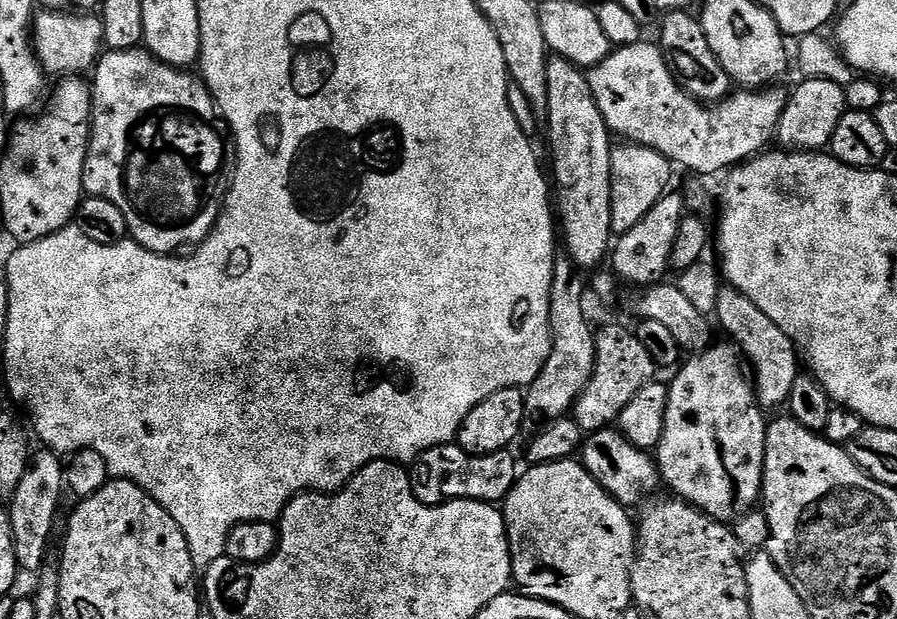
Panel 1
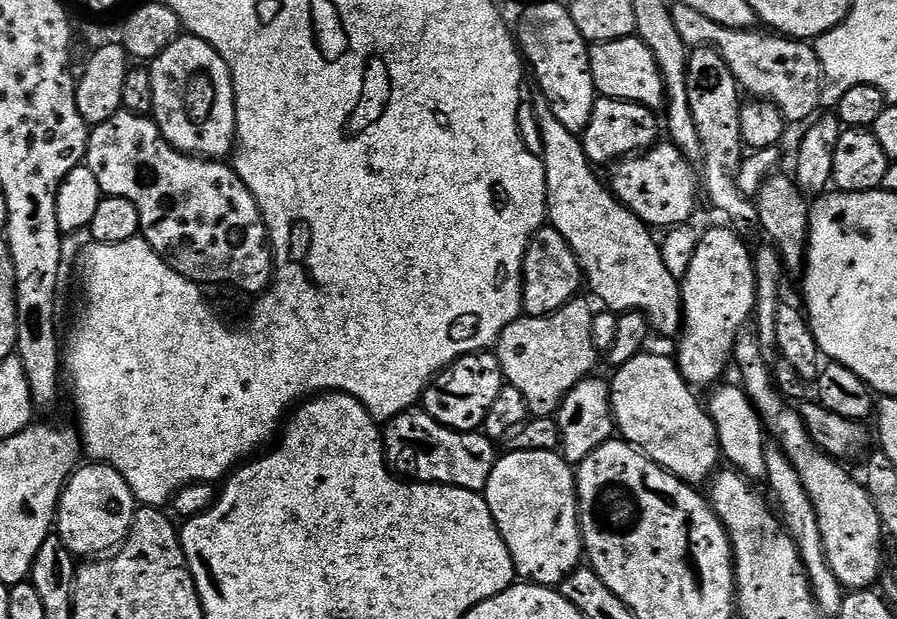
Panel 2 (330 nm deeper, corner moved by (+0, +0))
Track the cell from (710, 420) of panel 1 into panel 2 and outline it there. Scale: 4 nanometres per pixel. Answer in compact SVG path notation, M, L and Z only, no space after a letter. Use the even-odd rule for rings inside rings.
M731 227L712 228L701 235L698 246L694 250L694 258L690 258L690 270L682 278L680 297L684 303L684 322L680 340L680 356L678 363L680 373L689 385L712 384L721 379L724 367L732 360L732 347L736 344L736 334L743 324L753 319L756 310L756 275L754 274L753 253L743 244L741 233Z

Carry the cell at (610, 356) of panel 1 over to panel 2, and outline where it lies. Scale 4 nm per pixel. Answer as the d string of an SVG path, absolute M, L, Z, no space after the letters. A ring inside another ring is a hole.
M577 298L562 306L551 316L521 315L519 320L510 322L510 326L502 330L500 339L494 345L496 357L504 371L505 381L512 384L514 390L519 390L522 398L526 398L526 406L533 417L551 417L560 408L560 403L564 401L566 394L570 394L570 390L574 390L578 382L588 379L597 371L598 353L590 338L593 315L594 308L591 308L584 298Z

